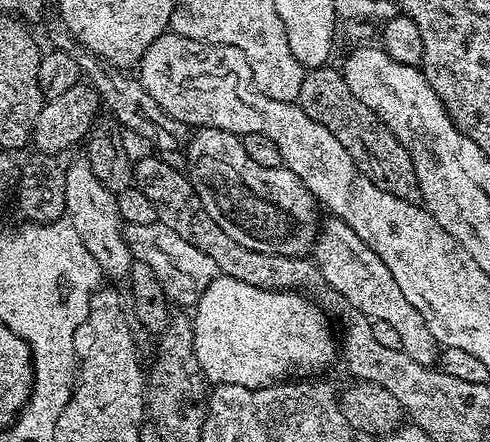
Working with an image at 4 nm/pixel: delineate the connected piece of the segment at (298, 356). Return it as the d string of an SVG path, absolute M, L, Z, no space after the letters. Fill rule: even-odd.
M220 275L209 283L195 311L193 324L199 372L212 386L236 385L260 389L292 379L311 379L322 374L319 372L326 365L337 361L337 333L331 330L332 318L318 300L312 299L306 292L262 289L241 279Z

